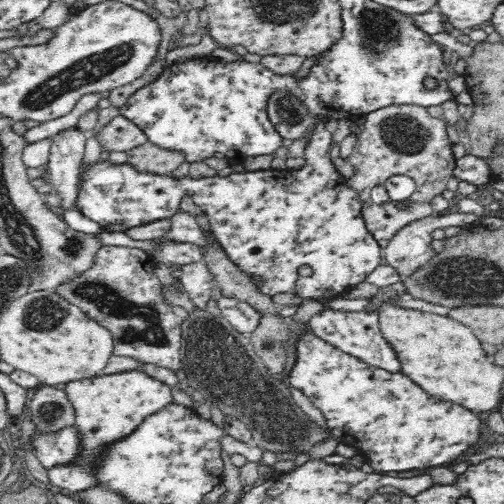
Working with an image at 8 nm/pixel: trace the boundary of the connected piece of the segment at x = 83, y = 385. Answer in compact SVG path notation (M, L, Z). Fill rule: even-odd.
M132 371L100 378L90 378L86 382L70 381L63 390L68 400L74 406L75 452L66 463L59 463L49 469L50 487L67 494L86 492L88 488L102 486L100 471L105 468L105 462L114 448L110 444L128 438L140 422L148 416L160 413L174 404L172 389L166 383L144 371Z

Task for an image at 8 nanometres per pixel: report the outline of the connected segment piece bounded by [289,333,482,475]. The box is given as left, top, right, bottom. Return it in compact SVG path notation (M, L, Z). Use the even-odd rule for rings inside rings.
M305 334L298 341L298 362L289 374L291 386L304 393L325 414L328 433L340 443L354 447L365 467L378 474L414 472L436 467L448 467L453 462L467 461L464 456L480 442L482 418L462 405L457 405L428 394L401 370L390 372L359 358L350 356L334 346Z

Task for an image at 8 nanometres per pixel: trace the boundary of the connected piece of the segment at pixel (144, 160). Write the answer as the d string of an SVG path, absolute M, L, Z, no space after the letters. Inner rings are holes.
M151 140L131 148L128 161L140 171L157 171L158 174L171 174L186 161L186 151L172 150L168 146L154 144Z

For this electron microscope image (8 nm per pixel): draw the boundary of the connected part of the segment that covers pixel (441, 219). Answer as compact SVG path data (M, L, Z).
M463 213L448 214L447 216L434 214L423 220L412 222L409 226L399 230L390 239L390 243L382 251L382 264L386 264L394 269L395 276L403 280L406 277L412 277L417 270L420 270L424 265L428 265L430 261L437 257L436 252L432 249L432 241L434 240L432 232L436 228L462 227L465 229L473 220L481 221L481 218L476 215L465 215Z

